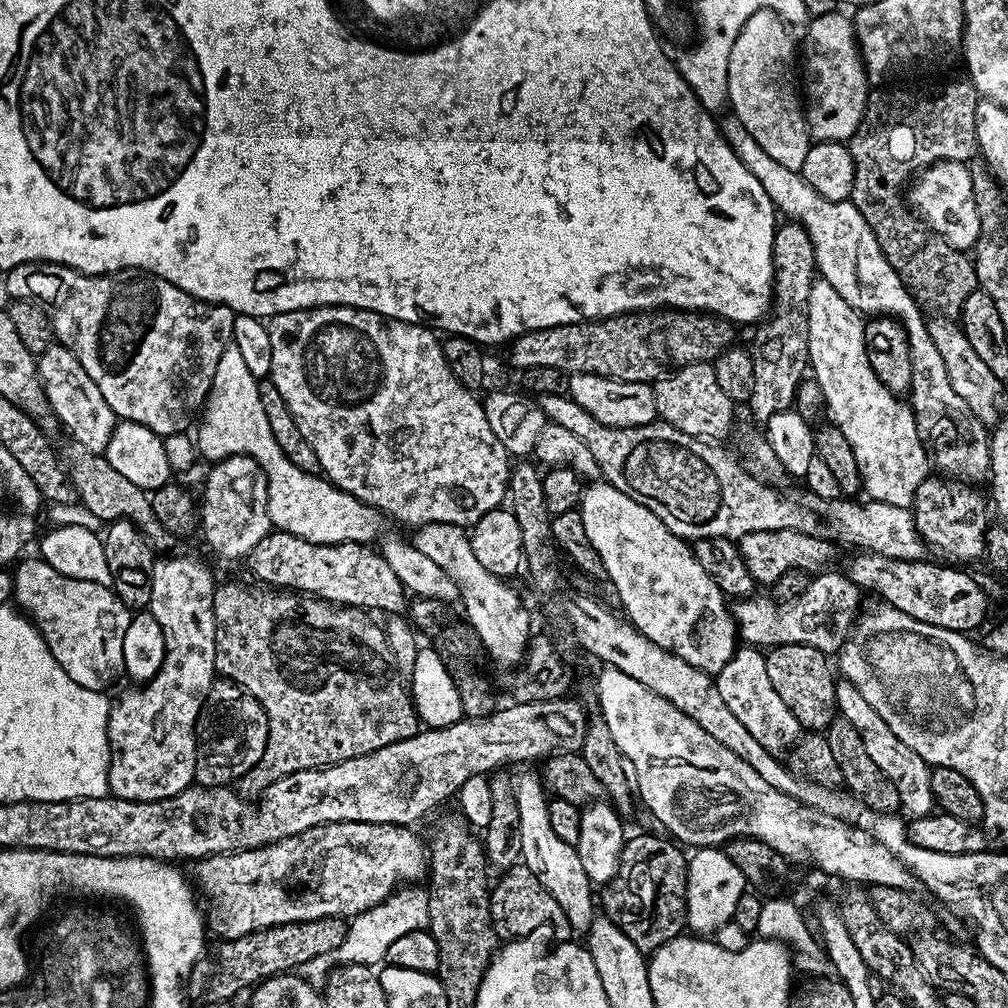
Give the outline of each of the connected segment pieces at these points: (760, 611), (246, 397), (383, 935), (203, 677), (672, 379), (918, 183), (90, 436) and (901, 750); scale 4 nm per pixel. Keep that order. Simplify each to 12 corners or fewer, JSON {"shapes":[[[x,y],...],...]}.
{"shapes":[[[843,571],[802,594],[737,599],[739,639],[839,653],[861,611]],[[222,350],[194,443],[249,456],[273,529],[368,544],[382,513],[282,454],[241,351]],[[397,890],[351,917],[336,950],[296,974],[320,990],[336,967],[376,966],[402,934],[425,930],[428,894]],[[157,559],[153,680],[108,710],[109,793],[193,787],[196,723],[217,679],[200,560]],[[711,363],[655,381],[657,417],[719,441],[734,405]],[[937,160],[911,181],[916,215],[960,252],[980,233],[970,167]],[[75,352],[38,357],[51,415],[103,454],[118,417]],[[846,679],[839,715],[894,782],[901,809],[933,815],[930,765]]]}

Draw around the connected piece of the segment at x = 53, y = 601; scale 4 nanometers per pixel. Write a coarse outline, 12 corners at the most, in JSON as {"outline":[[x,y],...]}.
{"outline":[[15,565],[14,600],[78,686],[124,671],[133,613],[109,585]]}

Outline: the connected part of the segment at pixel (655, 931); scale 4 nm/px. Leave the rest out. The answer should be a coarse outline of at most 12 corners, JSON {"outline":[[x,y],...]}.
{"outline":[[629,835],[598,892],[645,954],[688,923],[688,856]]}

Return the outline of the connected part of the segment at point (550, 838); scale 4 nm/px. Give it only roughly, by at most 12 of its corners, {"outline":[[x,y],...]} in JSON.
{"outline":[[539,775],[514,787],[522,863],[587,933],[598,915],[576,845],[554,834]]}

